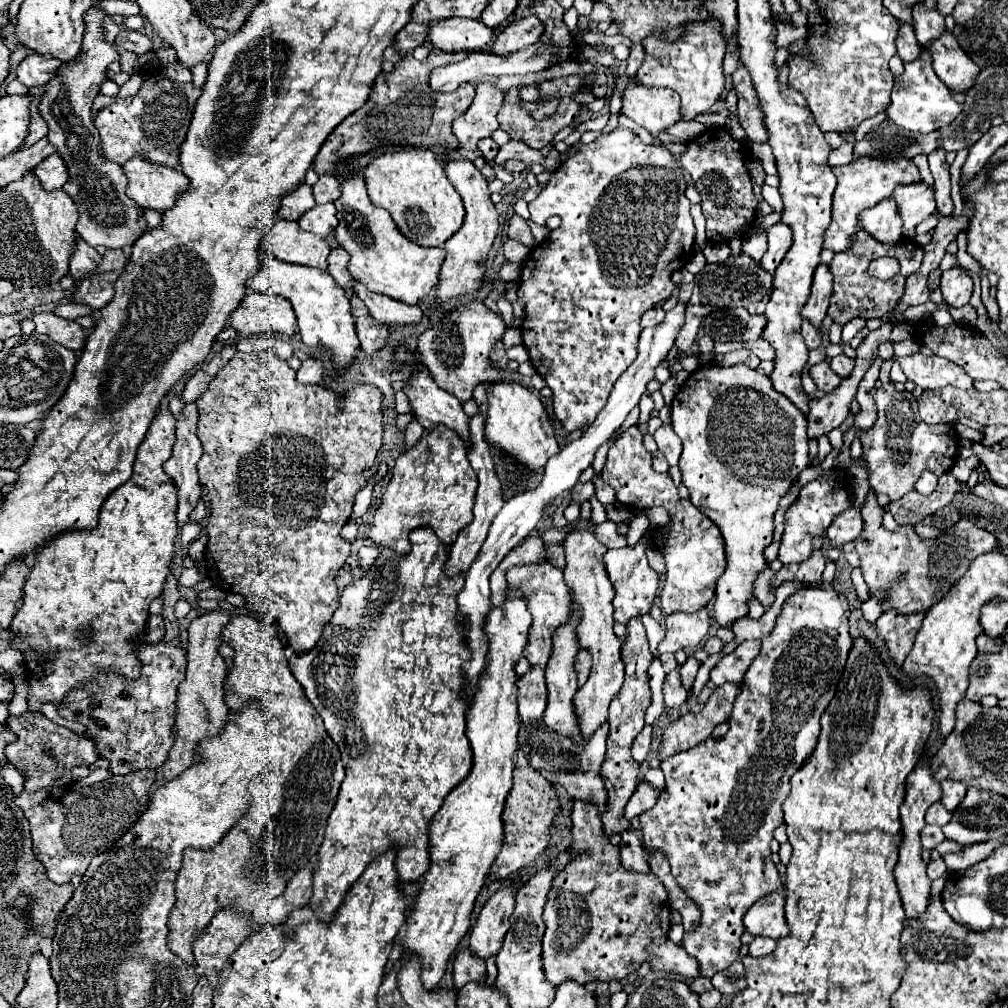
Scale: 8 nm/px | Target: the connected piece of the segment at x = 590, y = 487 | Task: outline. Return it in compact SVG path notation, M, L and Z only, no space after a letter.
M586 482L586 484L576 484L572 490L570 490L570 494L572 494L572 500L574 502L586 502L588 498L592 498L594 496L594 484L592 482Z

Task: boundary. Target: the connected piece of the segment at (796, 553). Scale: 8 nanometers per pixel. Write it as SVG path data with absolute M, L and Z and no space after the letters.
M834 470L832 476L816 478L800 490L800 496L788 508L786 518L784 518L784 536L782 536L782 546L780 546L780 554L778 554L778 560L782 564L804 562L812 554L814 536L824 534L824 530L834 520L834 516L852 506L848 500L848 492L844 490L844 478L846 478L846 474L842 470Z

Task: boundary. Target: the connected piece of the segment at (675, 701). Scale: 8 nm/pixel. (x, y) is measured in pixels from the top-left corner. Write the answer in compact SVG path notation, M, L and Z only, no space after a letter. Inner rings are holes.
M672 670L666 680L664 680L664 704L666 706L680 706L682 702L686 702L688 698L688 692L684 692L682 684L680 684L680 674L678 670Z

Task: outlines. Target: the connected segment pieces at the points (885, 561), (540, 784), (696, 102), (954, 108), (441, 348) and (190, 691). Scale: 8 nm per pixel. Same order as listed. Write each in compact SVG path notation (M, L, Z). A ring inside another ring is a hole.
M872 488L864 498L862 518L864 530L854 540L854 546L860 556L860 570L868 584L868 592L870 596L886 592L882 610L896 610L902 616L926 612L928 608L932 608L932 604L940 602L946 592L954 584L958 584L960 576L964 576L976 556L988 554L998 548L998 540L994 534L974 526L964 518L936 540L922 540L914 532L914 526L900 526L896 532L890 532L882 526L882 506L876 502Z
M532 766L514 768L512 780L514 784L508 792L504 812L502 812L502 824L504 824L502 850L498 852L488 874L492 880L506 880L518 870L530 866L536 860L536 856L540 856L548 848L550 844L548 828L554 824L554 818L560 812L560 800L554 786Z
M706 20L706 22L692 22L686 26L686 34L668 44L660 36L652 36L644 40L646 48L646 60L640 66L636 78L644 86L668 86L676 90L682 98L680 104L680 118L682 120L694 120L698 114L710 112L710 106L720 98L724 90L724 74L722 74L722 58L726 54L726 44L720 36L720 24L718 20ZM660 58L668 58L670 64L664 68L660 66Z
M922 50L916 60L904 64L904 74L900 74L894 80L890 106L888 106L888 120L892 120L900 128L928 134L938 130L940 126L948 126L960 112L962 112L962 104L952 98L950 90L932 70L932 56L928 50Z
M470 300L466 308L448 312L442 322L426 330L418 338L418 352L422 362L428 364L426 368L428 372L432 372L438 388L444 388L444 392L450 392L464 404L472 398L472 392L478 384L496 380L496 370L492 368L488 356L494 342L502 338L504 330L506 324L500 316L488 310L480 300Z
M208 612L196 620L192 620L188 628L188 670L186 680L180 684L178 694L178 710L176 710L176 742L170 750L168 760L162 764L160 770L156 770L158 780L174 780L178 774L182 774L192 762L194 762L194 748L202 738L216 736L220 728L226 724L228 706L224 702L224 678L226 678L226 666L224 658L218 654L218 646L222 644L220 634L224 626L230 622L230 618L224 612Z

